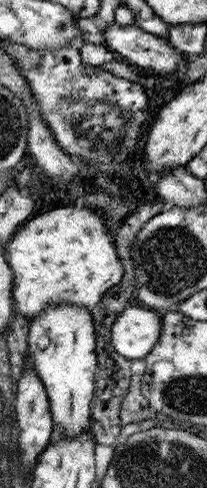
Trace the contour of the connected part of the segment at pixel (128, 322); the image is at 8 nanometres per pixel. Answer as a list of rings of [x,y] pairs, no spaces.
[[[132,304],[112,324],[112,345],[128,359],[146,357],[162,335],[162,315],[154,309]]]

